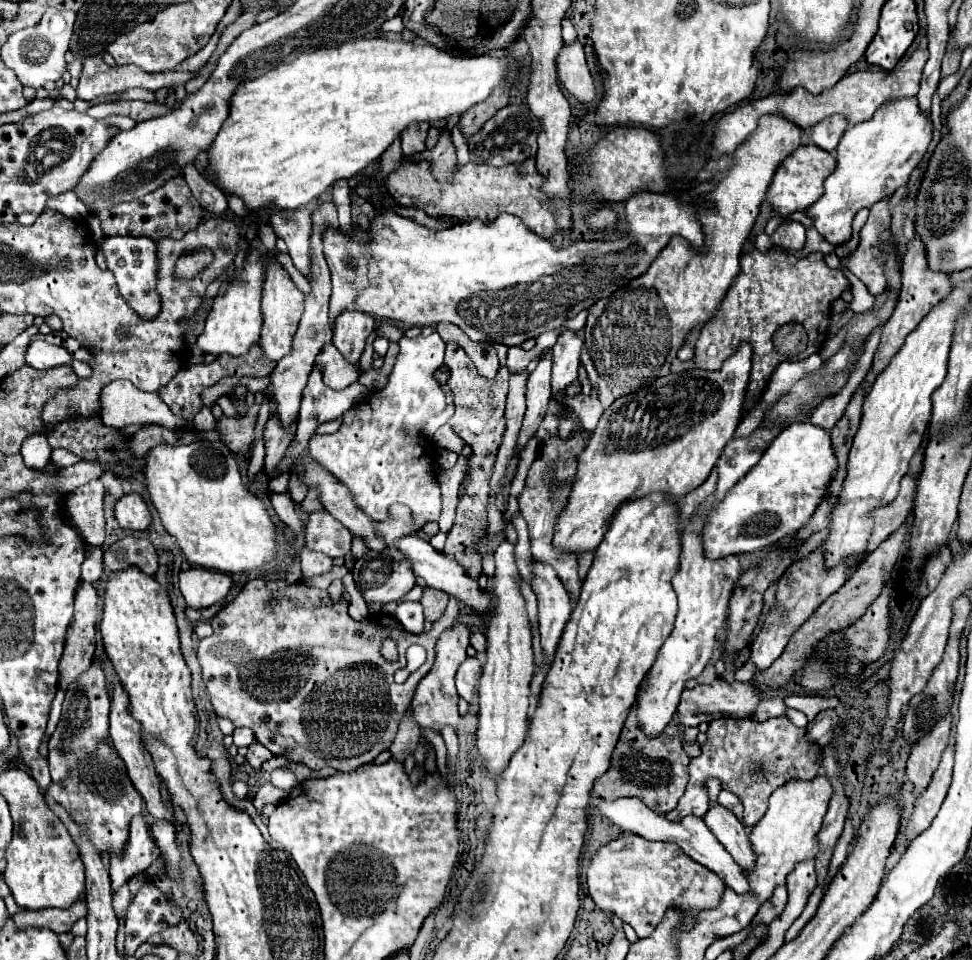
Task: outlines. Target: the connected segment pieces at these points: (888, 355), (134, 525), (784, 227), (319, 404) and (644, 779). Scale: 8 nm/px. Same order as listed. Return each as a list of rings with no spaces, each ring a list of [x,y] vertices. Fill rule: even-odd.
[[[914,239],[912,243],[908,243],[908,251],[902,259],[902,289],[900,289],[900,297],[898,297],[898,303],[894,307],[894,313],[892,317],[888,319],[884,331],[882,331],[882,339],[880,339],[880,345],[878,345],[878,351],[874,355],[874,365],[872,365],[872,371],[866,375],[866,383],[864,383],[864,389],[866,393],[870,391],[870,385],[874,383],[876,375],[888,365],[888,361],[898,353],[898,349],[902,347],[904,339],[908,333],[912,333],[918,323],[928,315],[928,311],[938,305],[948,293],[952,291],[952,285],[948,281],[948,275],[944,273],[934,273],[928,269],[926,265],[926,257],[924,257],[924,247],[918,239]]]
[[[128,493],[116,501],[114,515],[120,527],[126,529],[146,529],[152,521],[146,501],[138,493]]]
[[[784,221],[778,225],[774,235],[770,235],[774,245],[786,249],[786,251],[802,251],[806,243],[806,227],[796,221]]]
[[[314,367],[310,373],[308,385],[304,389],[304,401],[300,405],[298,429],[294,437],[296,449],[308,449],[308,439],[322,423],[338,419],[352,405],[362,401],[368,395],[368,389],[359,382],[349,385],[344,391],[328,389],[320,377],[320,371]]]
[[[634,703],[620,733],[620,739],[614,747],[610,769],[596,779],[592,791],[606,801],[614,801],[618,797],[640,797],[650,809],[658,813],[668,813],[672,807],[676,807],[678,799],[686,789],[690,759],[682,747],[682,737],[676,719],[672,719],[658,737],[646,737],[638,725],[636,709],[638,707]]]

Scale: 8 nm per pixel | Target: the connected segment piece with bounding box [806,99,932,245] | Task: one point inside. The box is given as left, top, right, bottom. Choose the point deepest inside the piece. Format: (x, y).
(874, 158)

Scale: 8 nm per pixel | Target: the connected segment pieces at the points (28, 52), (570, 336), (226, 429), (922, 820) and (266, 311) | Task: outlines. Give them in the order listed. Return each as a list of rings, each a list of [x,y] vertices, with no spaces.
[[[50,7],[42,15],[38,25],[24,27],[6,39],[6,43],[2,45],[2,61],[16,73],[24,87],[42,89],[46,83],[58,83],[62,79],[62,75],[66,73],[64,51],[68,51],[68,41],[72,37],[72,25],[76,17],[77,13],[74,11],[58,11]]]
[[[566,329],[560,333],[556,345],[552,347],[554,353],[554,367],[552,367],[552,391],[564,391],[576,377],[580,367],[580,351],[584,347],[584,339],[572,331]]]
[[[252,405],[248,415],[240,419],[220,419],[218,431],[222,433],[222,441],[232,449],[232,453],[246,453],[254,441],[254,423],[258,415],[258,405]]]
[[[946,747],[944,755],[942,755],[942,761],[940,761],[940,765],[938,765],[938,769],[932,777],[930,787],[916,801],[916,807],[910,815],[910,823],[906,825],[906,831],[904,831],[902,839],[912,841],[918,833],[928,829],[928,825],[936,817],[942,801],[946,799],[948,787],[952,783],[952,767],[954,767],[954,747]]]
[[[276,259],[268,265],[266,271],[266,281],[264,281],[264,293],[262,293],[262,337],[260,337],[260,347],[264,351],[264,357],[268,361],[280,361],[292,351],[292,339],[300,321],[300,315],[304,311],[304,293],[298,291],[298,287],[292,283],[288,273],[280,267]]]

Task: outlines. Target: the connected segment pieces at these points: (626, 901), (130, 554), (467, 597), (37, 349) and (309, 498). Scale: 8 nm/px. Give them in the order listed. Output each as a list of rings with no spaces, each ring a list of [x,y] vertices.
[[[628,831],[620,833],[616,839],[608,841],[594,853],[594,857],[590,859],[590,865],[588,865],[586,883],[588,883],[588,891],[590,891],[590,897],[594,899],[594,903],[602,911],[612,913],[612,915],[620,917],[624,923],[628,923],[636,931],[638,937],[652,935],[656,925],[662,921],[664,913],[672,907],[680,909],[686,917],[696,917],[696,913],[700,913],[704,909],[718,907],[722,901],[724,889],[726,889],[724,881],[714,871],[710,871],[704,865],[690,859],[680,847],[676,847],[672,843],[654,843],[654,841],[648,841],[648,839],[644,839],[636,833],[628,833]]]
[[[124,537],[106,549],[104,565],[110,571],[118,571],[118,569],[126,569],[130,565],[138,565],[144,573],[154,575],[158,569],[158,553],[148,539]]]
[[[406,535],[406,537],[400,537],[396,541],[396,549],[400,551],[402,557],[406,557],[410,561],[410,567],[412,567],[412,571],[414,571],[416,577],[422,577],[428,585],[432,585],[436,589],[442,589],[448,595],[458,597],[462,603],[470,605],[478,613],[490,613],[490,593],[488,591],[482,591],[476,585],[476,581],[472,581],[468,575],[464,575],[464,571],[460,569],[460,565],[456,565],[456,561],[444,557],[444,553],[436,551],[428,541],[420,539],[416,535]]]
[[[36,339],[28,345],[26,363],[34,369],[52,369],[58,365],[72,365],[72,355],[64,347]]]
[[[309,489],[304,500],[301,503],[302,509],[310,514],[312,512],[322,512],[324,510],[319,501],[320,493],[318,489]]]

